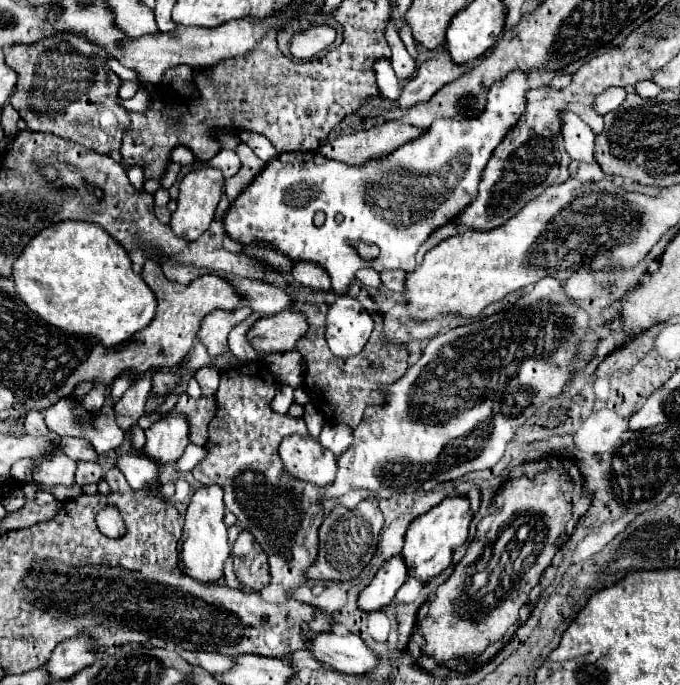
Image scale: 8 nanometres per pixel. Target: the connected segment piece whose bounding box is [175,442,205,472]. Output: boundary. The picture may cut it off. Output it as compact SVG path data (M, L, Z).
M189 442L187 444L187 448L185 448L185 452L183 452L183 456L179 458L179 462L175 462L175 468L179 470L179 472L185 472L185 470L191 470L199 460L203 460L203 454L205 450L201 448L201 446L195 446L193 442Z

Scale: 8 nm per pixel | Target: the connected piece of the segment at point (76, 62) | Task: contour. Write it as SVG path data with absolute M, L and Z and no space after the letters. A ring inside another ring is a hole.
M57 32L37 44L13 44L5 56L17 72L17 86L11 96L13 108L29 124L29 130L51 132L71 142L109 154L121 148L121 140L131 120L119 104L119 76L109 68L109 52L75 32ZM115 112L125 114L117 118Z

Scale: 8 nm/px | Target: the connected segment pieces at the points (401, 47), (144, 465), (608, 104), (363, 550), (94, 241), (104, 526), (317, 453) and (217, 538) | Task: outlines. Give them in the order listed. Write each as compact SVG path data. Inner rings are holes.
M391 22L385 24L385 38L387 38L387 44L391 48L391 64L395 68L395 74L399 78L409 78L417 64L411 58L411 54L407 52L403 40L399 38L399 32L395 30L395 26Z
M123 454L117 460L117 468L123 472L133 490L159 484L159 466L143 454Z
M607 88L599 98L595 98L595 108L599 114L607 114L611 110L617 110L627 98L627 92L623 88Z
M363 500L353 510L335 508L329 516L325 516L319 528L319 558L317 564L307 570L307 578L323 580L323 582L355 580L373 558L381 528L383 528L383 514L377 508L377 502L373 500Z
M65 220L39 232L25 248L25 252L15 260L13 282L21 300L45 322L65 332L93 336L105 346L117 346L129 340L129 336L149 326L157 310L153 290L133 270L129 254L123 250L121 244L117 244L117 240L113 240L113 236L109 236L101 226L91 222Z
M107 506L105 510L101 510L97 514L97 526L99 530L109 536L109 538L117 538L117 536L123 536L125 534L125 524L123 524L123 518L121 514L117 512L115 506Z
M297 434L287 436L279 446L279 456L281 456L285 470L291 476L295 476L297 480L303 480L303 482L319 486L319 488L323 488L335 480L335 474L337 474L335 456L329 450L323 450L323 446L311 436L297 436Z
M219 484L201 486L193 492L185 524L183 524L183 536L179 546L179 560L183 566L183 572L191 578L197 578L201 582L217 582L223 576L223 564L229 558L231 550L227 546L227 526L223 522L225 506L223 506L223 488Z

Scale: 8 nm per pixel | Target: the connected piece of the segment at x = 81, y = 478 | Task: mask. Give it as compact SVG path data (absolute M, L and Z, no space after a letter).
M77 462L77 472L75 472L75 482L79 486L85 484L97 484L103 478L101 466L97 462Z

